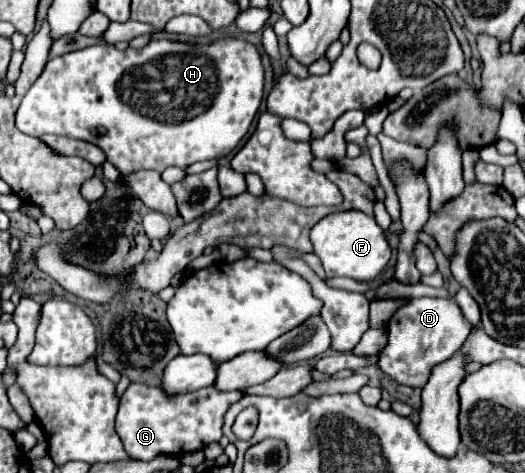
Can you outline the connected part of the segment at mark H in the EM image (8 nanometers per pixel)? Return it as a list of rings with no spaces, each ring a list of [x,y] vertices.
[[[223,38],[211,44],[195,46],[195,44],[185,44],[185,42],[169,42],[169,40],[151,40],[147,46],[141,50],[127,48],[125,52],[119,52],[115,46],[89,46],[77,52],[69,52],[65,56],[51,58],[43,70],[43,74],[37,78],[37,82],[29,88],[25,98],[21,100],[21,106],[17,110],[17,128],[29,136],[45,136],[45,134],[59,134],[59,136],[69,136],[69,138],[79,138],[79,140],[89,140],[91,144],[97,144],[105,154],[111,164],[119,168],[121,174],[125,172],[137,172],[137,168],[149,168],[163,172],[169,166],[191,166],[193,162],[199,160],[215,160],[221,156],[227,156],[247,134],[259,104],[263,98],[263,66],[259,52],[253,44],[237,38]]]

